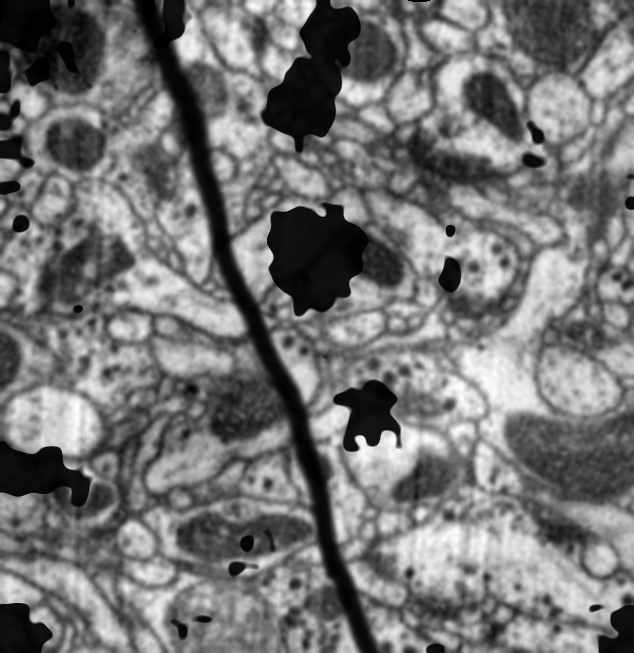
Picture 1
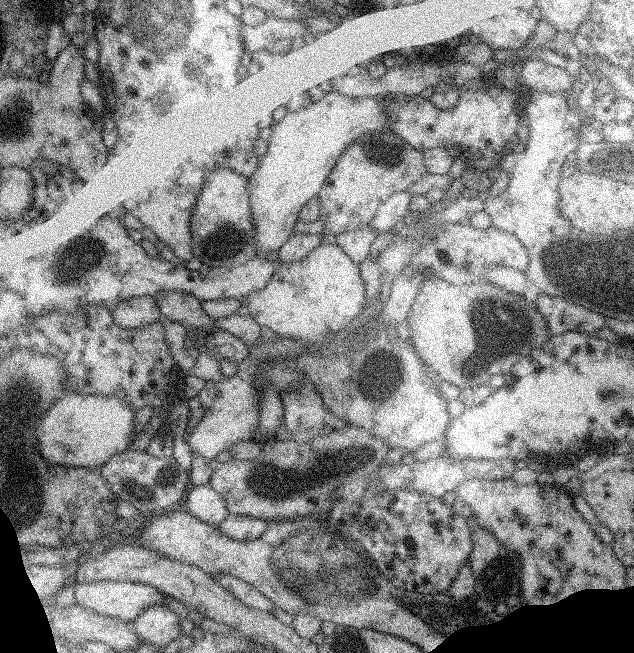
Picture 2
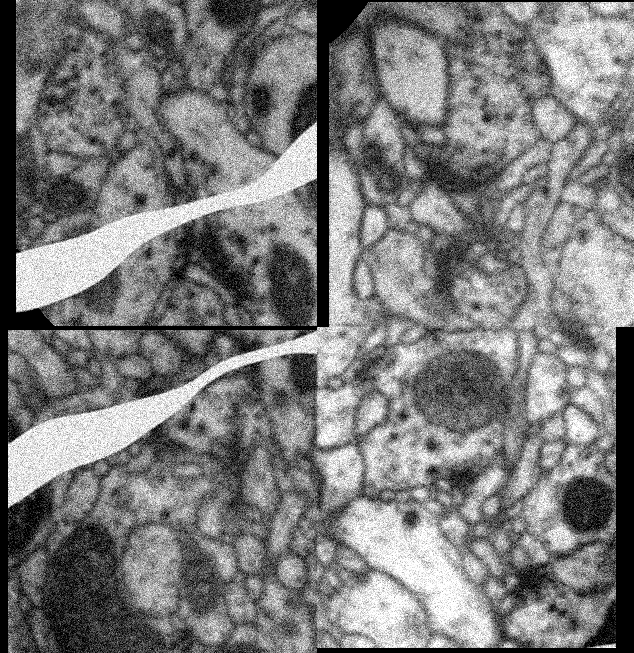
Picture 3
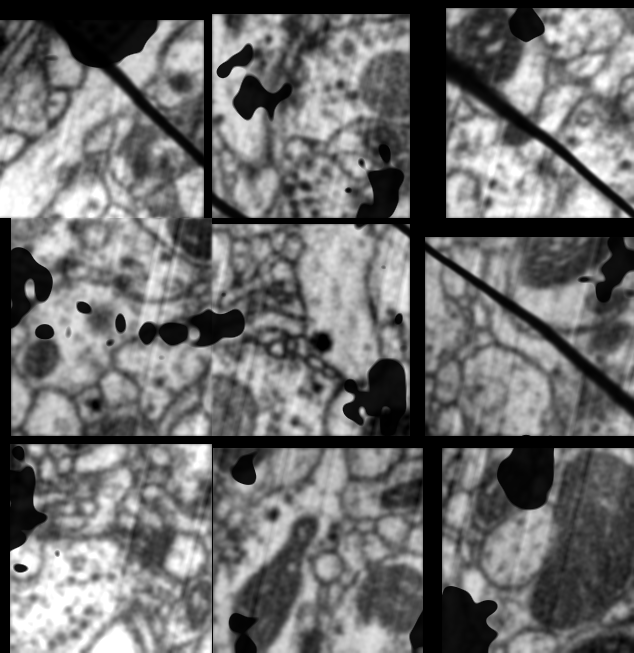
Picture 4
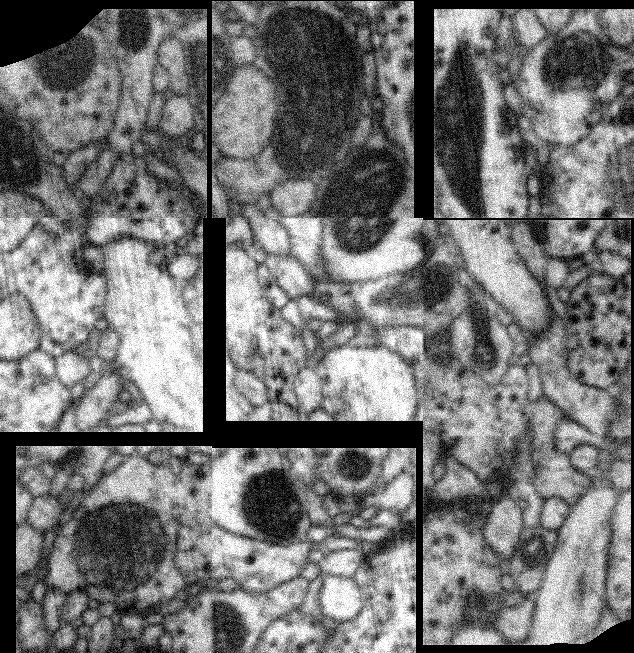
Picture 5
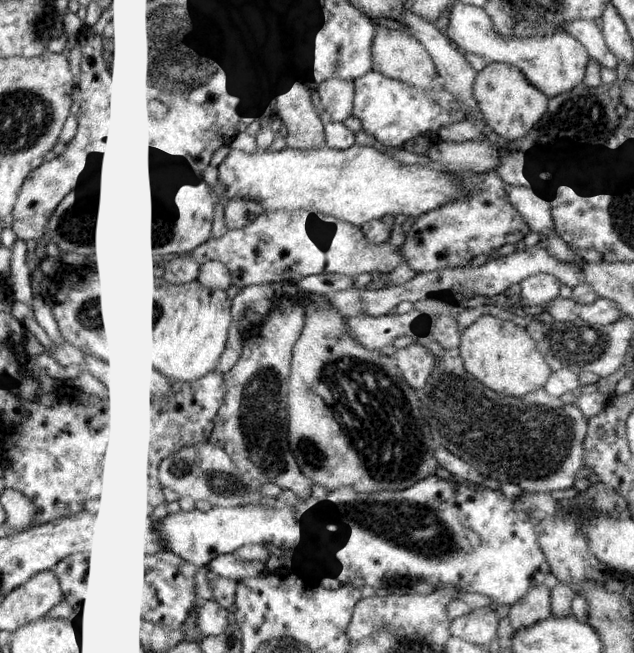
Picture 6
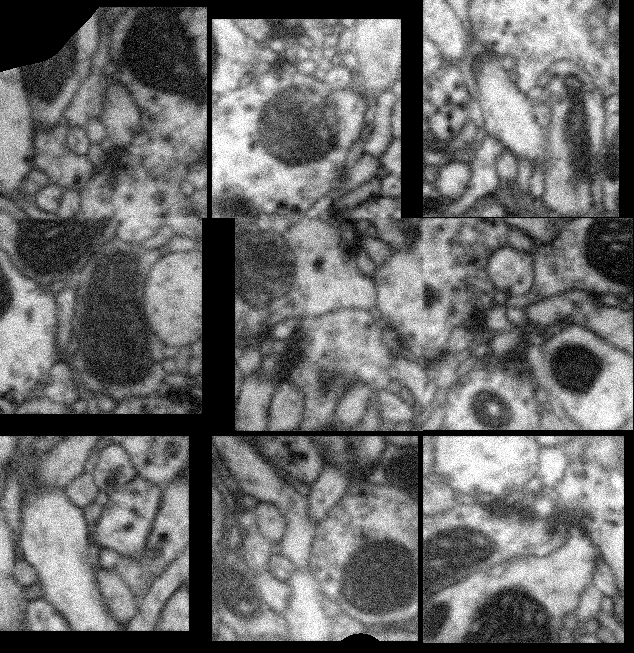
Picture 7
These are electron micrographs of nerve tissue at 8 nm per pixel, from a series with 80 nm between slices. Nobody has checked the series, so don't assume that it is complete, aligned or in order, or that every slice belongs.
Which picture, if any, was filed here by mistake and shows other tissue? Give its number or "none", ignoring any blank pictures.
none

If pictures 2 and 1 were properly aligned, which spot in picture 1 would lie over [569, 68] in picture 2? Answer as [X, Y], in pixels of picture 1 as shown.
[587, 234]

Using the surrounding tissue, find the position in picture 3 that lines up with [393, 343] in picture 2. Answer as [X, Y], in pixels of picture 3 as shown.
[262, 18]

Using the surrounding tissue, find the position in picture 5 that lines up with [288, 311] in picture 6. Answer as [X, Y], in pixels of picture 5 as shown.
[309, 300]

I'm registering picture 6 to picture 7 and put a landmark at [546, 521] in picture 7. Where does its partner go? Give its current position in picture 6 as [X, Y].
[267, 310]

